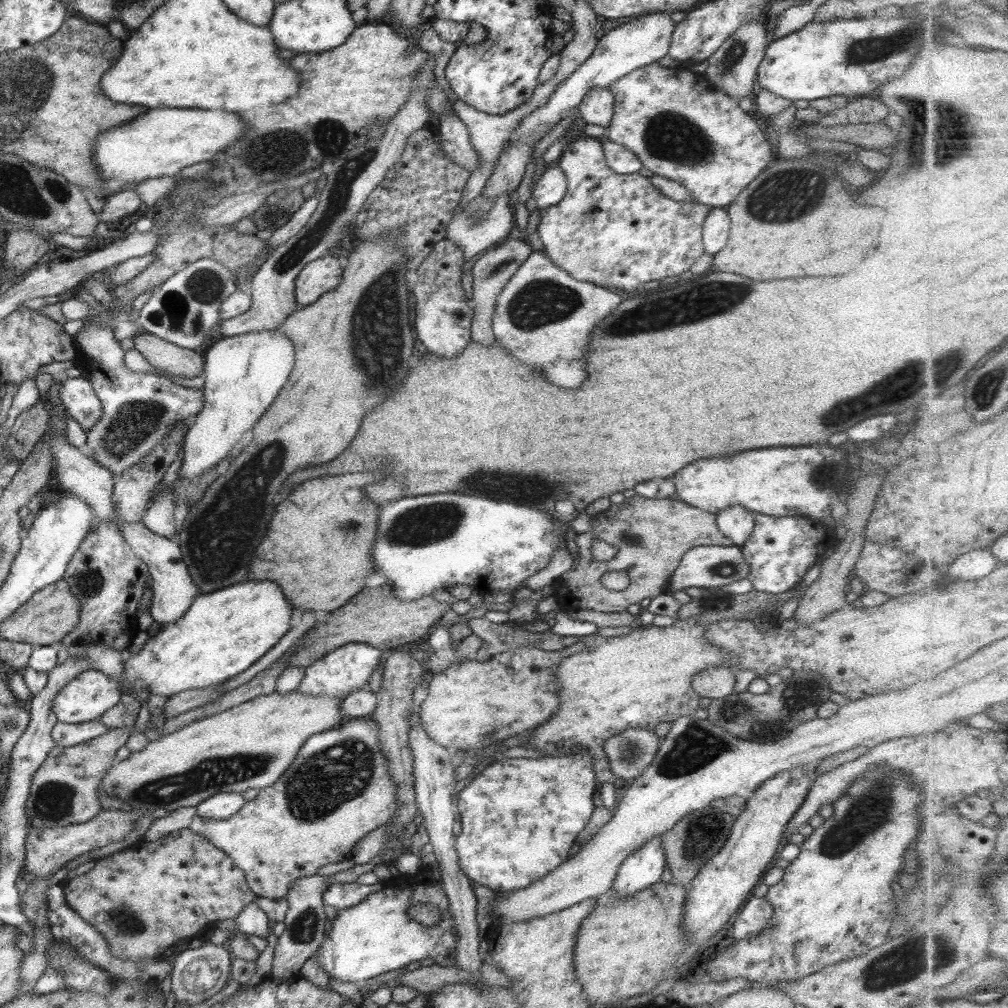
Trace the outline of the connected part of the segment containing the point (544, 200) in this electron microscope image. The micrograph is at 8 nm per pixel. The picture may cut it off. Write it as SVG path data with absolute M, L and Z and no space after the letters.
M559 161L549 164L536 178L532 187L531 196L535 200L536 208L539 210L543 207L555 206L565 194L566 188L566 175L563 174Z

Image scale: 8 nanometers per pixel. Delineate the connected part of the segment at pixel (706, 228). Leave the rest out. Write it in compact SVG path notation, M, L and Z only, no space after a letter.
M712 207L701 224L703 252L713 256L725 246L729 234L729 215L724 207Z

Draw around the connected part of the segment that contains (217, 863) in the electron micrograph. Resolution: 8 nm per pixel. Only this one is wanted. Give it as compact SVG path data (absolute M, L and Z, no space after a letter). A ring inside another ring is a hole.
M188 828L179 829L178 831L170 832L168 835L155 840L155 842L145 843L142 842L137 848L123 848L112 854L104 856L95 861L94 867L89 871L81 874L81 876L75 876L72 880L69 880L65 884L61 884L62 894L64 895L65 902L69 905L69 908L73 909L81 920L87 922L88 925L93 928L105 939L107 947L109 947L109 953L111 957L121 957L121 959L131 959L133 962L139 962L141 958L166 958L170 954L175 952L175 948L179 944L185 944L193 941L197 932L200 932L205 924L209 922L215 922L215 920L227 920L227 918L235 918L241 909L247 904L251 903L255 898L252 891L248 888L245 881L245 876L241 869L237 868L222 850L215 848L211 842L207 841L203 835L194 833Z

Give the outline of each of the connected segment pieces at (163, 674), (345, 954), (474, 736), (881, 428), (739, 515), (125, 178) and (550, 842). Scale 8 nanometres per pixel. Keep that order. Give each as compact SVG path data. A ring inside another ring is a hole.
M243 582L215 590L211 594L196 595L183 616L177 621L160 625L153 636L148 636L139 651L126 655L121 676L135 692L147 692L169 698L173 694L195 688L207 688L243 672L259 660L278 640L289 631L292 608L273 582Z
M421 868L414 875L399 875L397 882L389 888L383 888L380 892L368 894L359 904L336 912L332 920L332 927L324 936L319 953L317 953L317 964L327 976L340 980L341 982L365 982L377 974L397 970L409 962L431 958L439 966L451 967L455 964L455 943L457 943L457 932L455 922L449 914L449 900L442 888L441 870L439 868L429 870ZM415 903L438 904L441 913L441 921L436 926L426 927L425 925L412 921L407 916L407 907Z
M579 640L571 646L545 651L533 646L495 653L487 662L461 660L426 680L426 698L419 707L418 718L425 734L435 745L457 752L483 751L497 740L515 736L535 728L557 710L553 670L559 660L579 652L584 644ZM513 653L521 658L517 674L509 670ZM505 670L505 672L503 672ZM489 726L489 734L487 734ZM489 736L489 738L487 738Z
M889 413L867 417L851 426L851 428L847 428L845 434L853 442L869 444L892 430L899 421L900 418Z
M735 504L716 513L716 525L719 532L739 548L747 540L747 534L751 534L753 520L754 513L751 510Z
M149 110L137 116L131 126L115 126L101 132L93 146L93 162L103 182L117 192L123 184L140 183L147 178L177 178L179 170L191 164L210 162L211 157L243 134L241 120L223 110Z
M583 749L562 758L497 758L458 792L453 807L461 823L461 832L455 837L454 847L459 869L471 882L485 886L493 893L522 890L543 879L566 859L571 844L594 810L591 796L596 781L590 756Z

